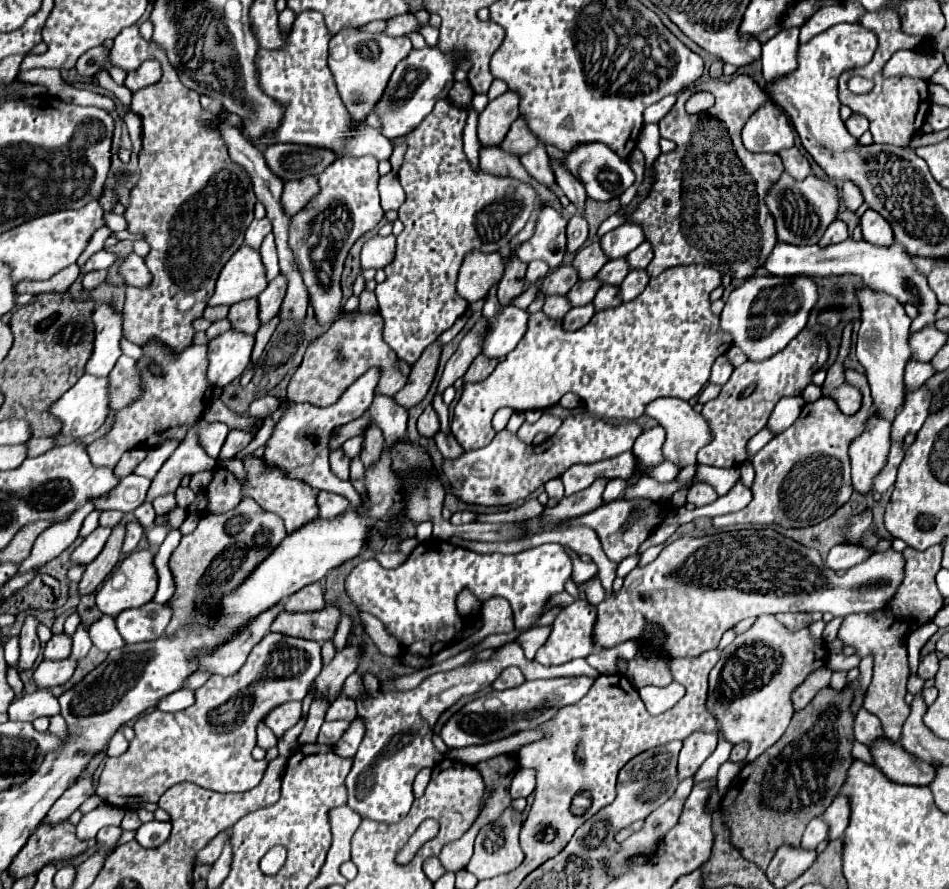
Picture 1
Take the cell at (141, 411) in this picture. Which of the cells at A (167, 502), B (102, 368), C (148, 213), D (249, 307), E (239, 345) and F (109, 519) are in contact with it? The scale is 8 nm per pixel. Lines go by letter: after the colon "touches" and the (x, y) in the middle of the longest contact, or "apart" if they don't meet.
A: apart
B: apart
C: touches (166, 344)
D: apart
E: touches (206, 368)
F: apart

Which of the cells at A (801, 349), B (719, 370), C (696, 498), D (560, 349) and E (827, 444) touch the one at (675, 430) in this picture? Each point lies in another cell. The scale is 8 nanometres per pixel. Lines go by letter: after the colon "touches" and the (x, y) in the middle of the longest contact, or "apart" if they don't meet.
A: touches (709, 433)
B: apart
C: apart
D: touches (665, 396)
E: apart

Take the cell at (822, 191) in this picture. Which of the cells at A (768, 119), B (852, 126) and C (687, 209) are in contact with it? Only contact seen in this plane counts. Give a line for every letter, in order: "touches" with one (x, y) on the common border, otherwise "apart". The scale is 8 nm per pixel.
A: apart
B: apart
C: touches (770, 209)

